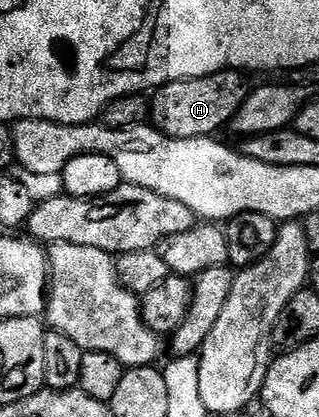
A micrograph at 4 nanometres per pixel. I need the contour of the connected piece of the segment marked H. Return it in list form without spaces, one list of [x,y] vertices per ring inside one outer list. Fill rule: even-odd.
[[[227,68],[213,76],[175,80],[155,89],[150,96],[150,124],[156,131],[175,140],[203,136],[215,137],[219,128],[227,129],[246,102],[250,83],[243,71]]]

